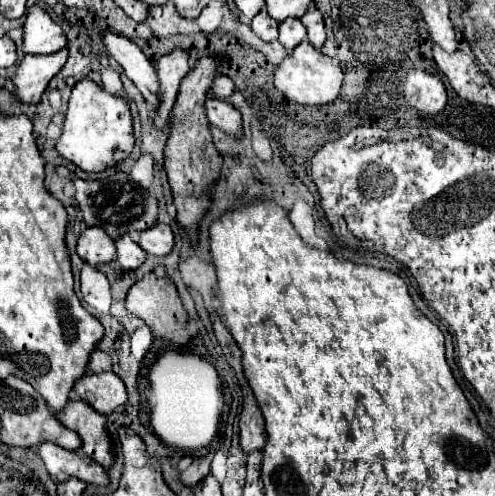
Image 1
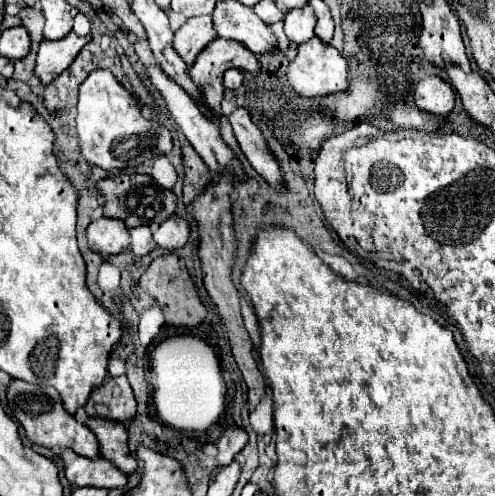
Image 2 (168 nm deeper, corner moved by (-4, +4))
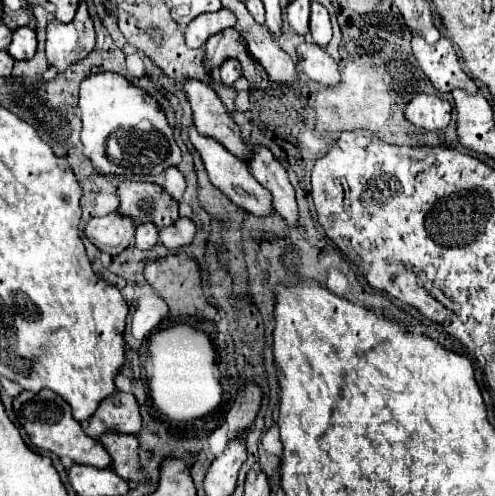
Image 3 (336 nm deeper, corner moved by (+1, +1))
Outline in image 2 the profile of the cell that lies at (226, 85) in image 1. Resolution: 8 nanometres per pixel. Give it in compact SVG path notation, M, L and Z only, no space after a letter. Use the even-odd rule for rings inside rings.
M231 68L231 70L225 72L225 88L227 90L237 90L241 86L241 82L243 82L243 76L241 76L239 70Z

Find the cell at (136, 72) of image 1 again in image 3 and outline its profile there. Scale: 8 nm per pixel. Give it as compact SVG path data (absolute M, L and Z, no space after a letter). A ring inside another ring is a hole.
M192 127L190 129L190 141L194 143L194 147L198 149L198 153L202 155L202 161L206 165L206 171L208 171L208 177L210 181L232 201L236 203L240 209L252 213L252 215L258 215L258 217L266 217L270 213L274 213L274 207L272 207L272 195L268 189L264 189L248 171L248 165L244 161L240 161L238 157L234 157L226 147L222 147L218 141L210 139L210 137L202 137L200 133L196 133L196 129Z

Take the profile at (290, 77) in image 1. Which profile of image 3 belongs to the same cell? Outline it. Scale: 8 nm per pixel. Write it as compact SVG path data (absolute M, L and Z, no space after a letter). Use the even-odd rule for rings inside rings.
M304 41L298 45L298 69L308 79L324 85L336 85L340 81L336 61L312 41Z

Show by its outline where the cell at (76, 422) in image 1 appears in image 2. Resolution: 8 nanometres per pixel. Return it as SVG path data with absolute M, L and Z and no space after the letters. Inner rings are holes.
M87 418L85 426L97 436L99 452L103 458L111 460L123 474L131 474L137 468L137 460L127 448L127 430L123 422L107 418Z

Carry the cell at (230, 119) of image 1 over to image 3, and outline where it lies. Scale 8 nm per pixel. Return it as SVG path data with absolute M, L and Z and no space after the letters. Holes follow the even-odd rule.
M254 147L254 157L250 161L250 173L256 181L266 187L274 197L276 213L290 225L298 227L298 209L294 199L294 187L288 181L286 169L274 159L266 147Z

